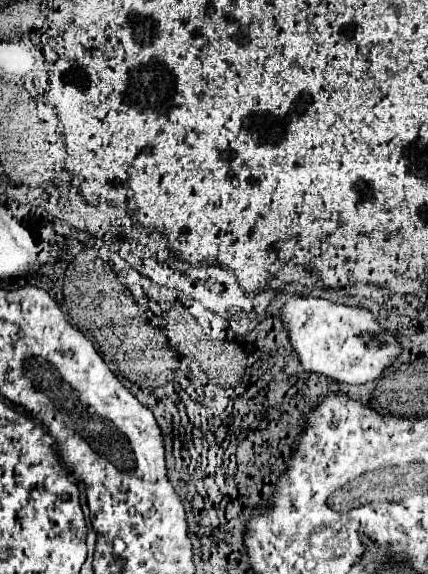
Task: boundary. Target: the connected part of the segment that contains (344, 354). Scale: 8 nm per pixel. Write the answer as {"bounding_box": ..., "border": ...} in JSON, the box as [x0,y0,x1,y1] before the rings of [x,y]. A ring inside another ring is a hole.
{"bounding_box":[281,294,399,382],"border":[[[295,294],[283,304],[281,322],[303,370],[323,374],[337,382],[371,382],[379,374],[383,374],[383,370],[391,366],[391,362],[399,354],[399,342],[391,334],[383,334],[381,326],[365,308],[341,306],[323,298]],[[371,332],[379,332],[379,340],[371,338]]]}

